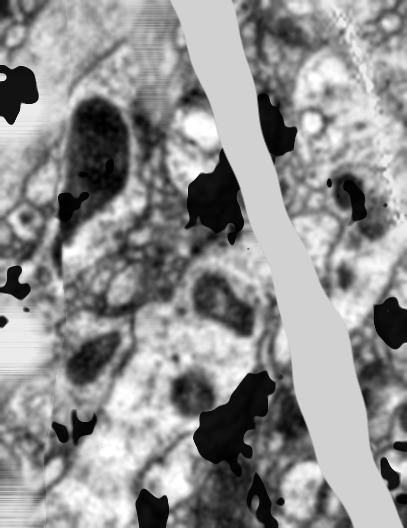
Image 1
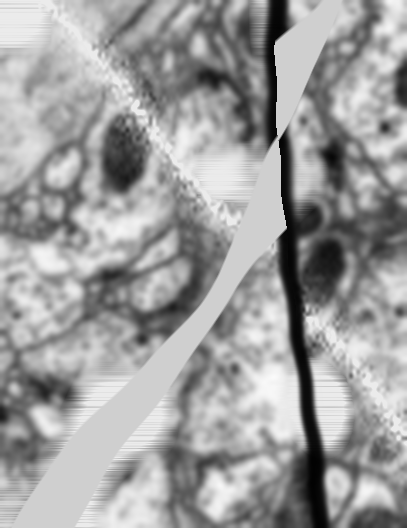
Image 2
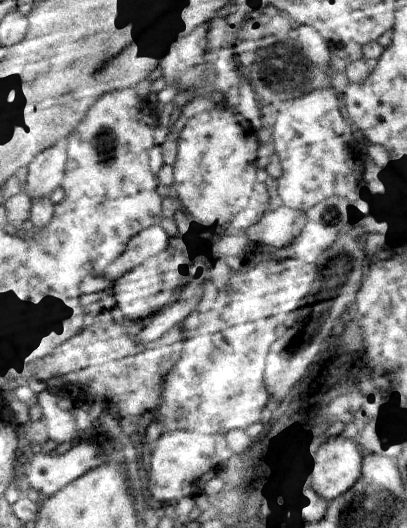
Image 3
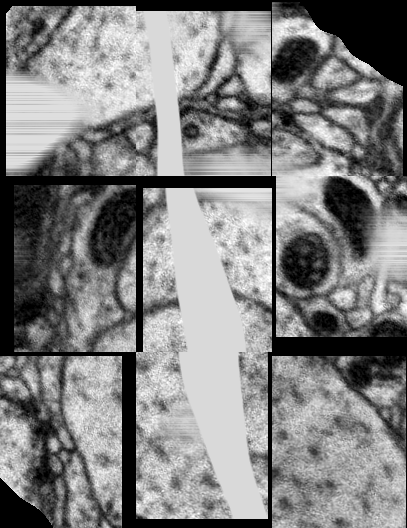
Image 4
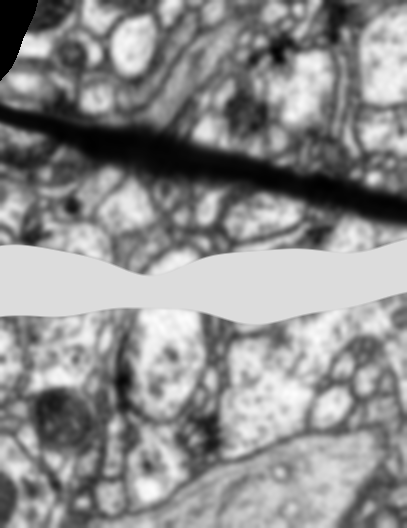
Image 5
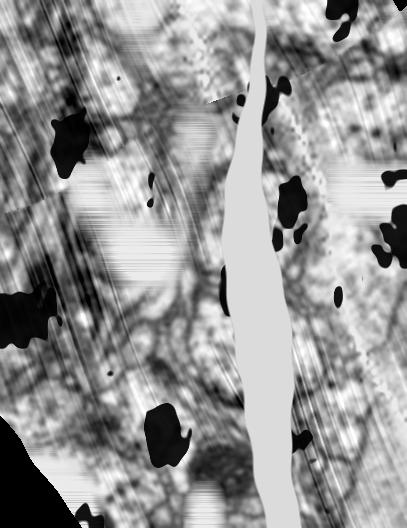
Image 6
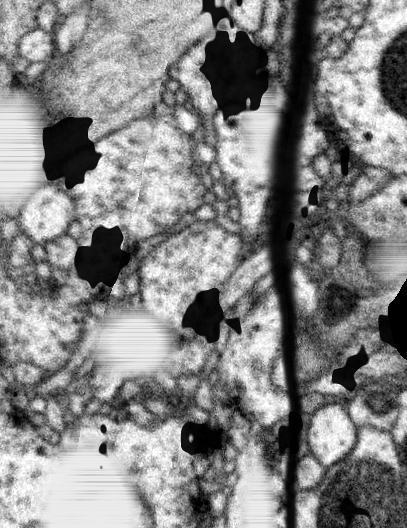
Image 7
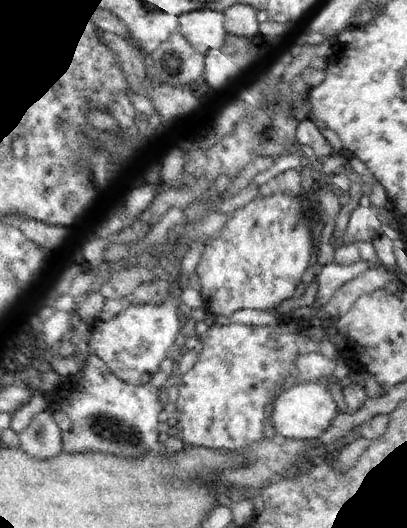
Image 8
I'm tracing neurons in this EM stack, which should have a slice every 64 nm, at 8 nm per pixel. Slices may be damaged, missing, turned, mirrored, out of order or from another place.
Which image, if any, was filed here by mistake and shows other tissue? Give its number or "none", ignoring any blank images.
4

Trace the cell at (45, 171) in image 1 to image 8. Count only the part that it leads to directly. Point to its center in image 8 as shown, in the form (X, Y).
(302, 411)

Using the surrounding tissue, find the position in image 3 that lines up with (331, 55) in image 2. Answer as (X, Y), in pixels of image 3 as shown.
(355, 57)

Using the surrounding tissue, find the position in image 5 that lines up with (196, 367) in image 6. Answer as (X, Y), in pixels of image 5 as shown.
(133, 327)

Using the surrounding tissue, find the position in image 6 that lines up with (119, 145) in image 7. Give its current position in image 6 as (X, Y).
(379, 312)

